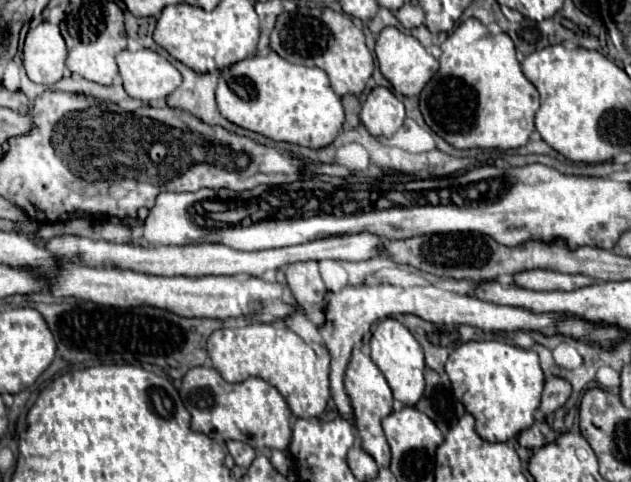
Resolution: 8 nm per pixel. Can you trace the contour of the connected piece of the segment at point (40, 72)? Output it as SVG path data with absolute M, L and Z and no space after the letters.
M42 22L26 34L24 68L36 84L54 84L66 72L66 44L59 25Z

